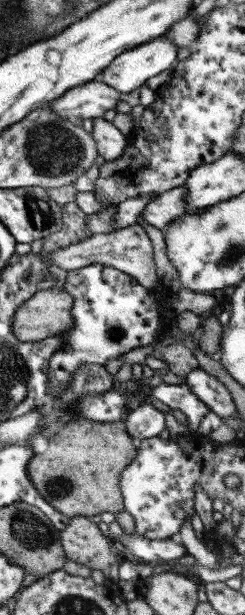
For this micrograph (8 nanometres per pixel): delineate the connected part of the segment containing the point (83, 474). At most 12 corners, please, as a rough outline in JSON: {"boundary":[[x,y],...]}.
{"boundary":[[79,420],[26,471],[70,519],[124,510],[139,442],[123,420]]}

